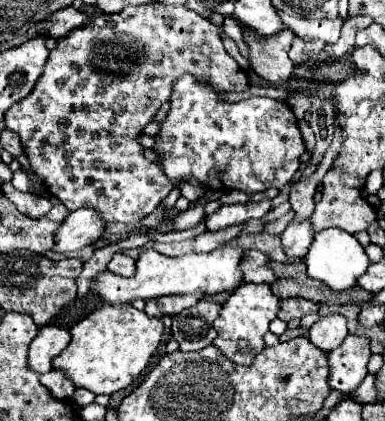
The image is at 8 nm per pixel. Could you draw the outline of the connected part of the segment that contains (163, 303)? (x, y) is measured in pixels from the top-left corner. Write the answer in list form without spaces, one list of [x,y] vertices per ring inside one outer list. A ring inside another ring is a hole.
[[[200,293],[189,295],[168,295],[155,298],[145,302],[145,312],[153,318],[161,318],[161,316],[175,316],[177,312],[191,308],[193,304],[202,298]]]

